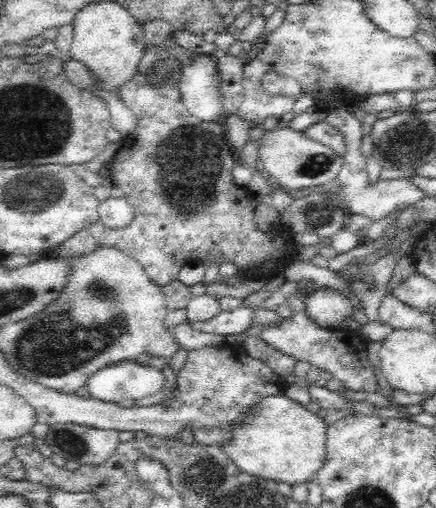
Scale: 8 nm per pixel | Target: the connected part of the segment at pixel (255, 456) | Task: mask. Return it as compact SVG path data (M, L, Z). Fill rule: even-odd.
M283 393L252 404L230 426L232 436L220 444L226 456L250 476L288 484L306 483L324 464L327 425L312 407L299 405Z

